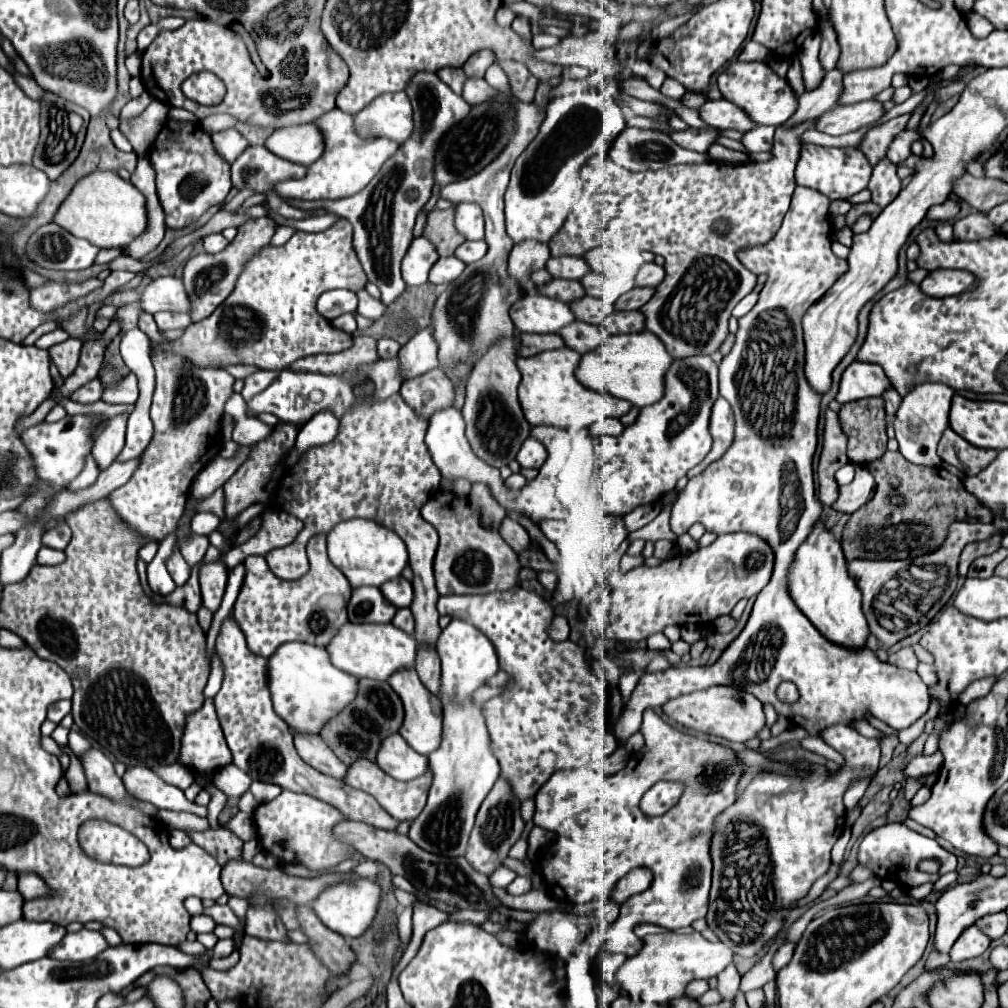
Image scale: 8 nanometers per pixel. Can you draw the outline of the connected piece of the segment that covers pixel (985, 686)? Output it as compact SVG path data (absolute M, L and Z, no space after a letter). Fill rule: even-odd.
M989 677L989 679L979 679L979 681L971 683L971 685L969 685L969 687L961 693L959 701L961 701L963 705L969 705L973 699L981 699L981 697L985 697L985 695L991 691L993 683L995 683L995 677Z

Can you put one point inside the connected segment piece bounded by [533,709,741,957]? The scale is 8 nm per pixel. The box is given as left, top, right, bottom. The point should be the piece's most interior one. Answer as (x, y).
(601, 833)

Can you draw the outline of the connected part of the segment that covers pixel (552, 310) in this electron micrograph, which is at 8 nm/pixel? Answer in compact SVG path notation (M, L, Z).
M525 295L511 305L509 315L521 333L559 333L561 327L575 321L567 303L545 295Z

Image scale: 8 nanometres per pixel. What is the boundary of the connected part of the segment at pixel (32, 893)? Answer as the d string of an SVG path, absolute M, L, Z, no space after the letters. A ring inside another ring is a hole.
M19 873L19 891L23 899L35 899L41 895L47 895L47 887L41 875L37 873Z

